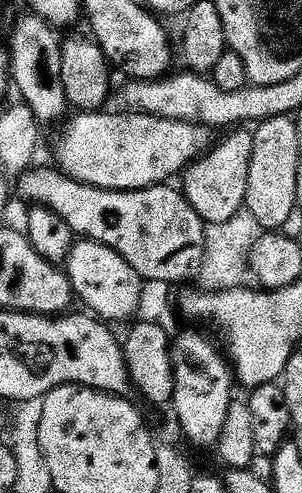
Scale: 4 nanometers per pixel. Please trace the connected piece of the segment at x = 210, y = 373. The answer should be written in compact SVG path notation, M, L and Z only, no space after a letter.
M184 332L177 340L175 337L172 344L172 369L176 385L170 408L176 411L176 420L185 438L196 448L211 449L215 445L226 423L226 414L234 403L232 365L218 344L217 348L210 337L200 332Z

